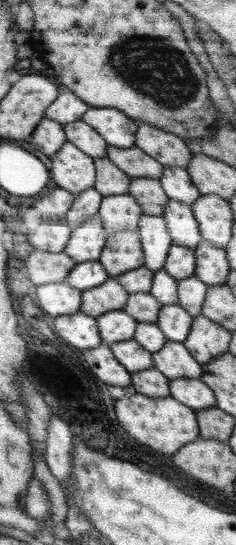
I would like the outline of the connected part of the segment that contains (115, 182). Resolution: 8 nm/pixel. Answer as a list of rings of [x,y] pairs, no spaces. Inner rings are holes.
[[[106,156],[94,159],[97,166],[97,181],[93,186],[104,197],[113,194],[125,194],[128,192],[132,177],[125,174],[116,164],[113,164]]]

